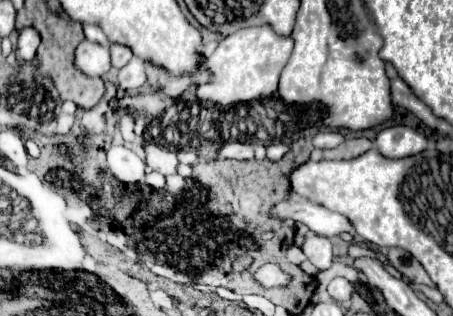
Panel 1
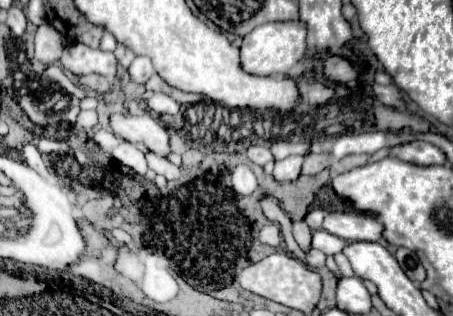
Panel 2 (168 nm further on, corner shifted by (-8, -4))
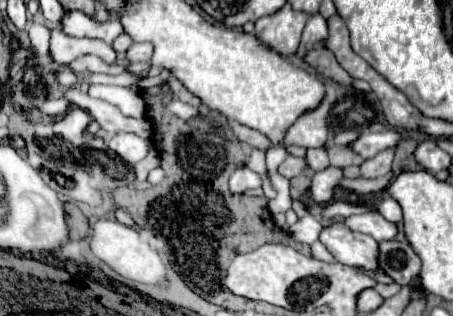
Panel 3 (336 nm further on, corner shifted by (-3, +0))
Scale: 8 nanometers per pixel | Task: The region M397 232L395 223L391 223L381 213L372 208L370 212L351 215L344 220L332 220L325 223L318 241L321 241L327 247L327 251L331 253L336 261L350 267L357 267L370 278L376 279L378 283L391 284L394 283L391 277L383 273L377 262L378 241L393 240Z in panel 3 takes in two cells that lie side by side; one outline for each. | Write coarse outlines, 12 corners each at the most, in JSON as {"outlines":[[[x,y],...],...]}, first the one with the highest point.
{"outlines":[[[373,208],[344,222],[351,230],[375,241],[393,240],[395,223]],[[344,220],[325,223],[318,241],[336,261],[378,283],[394,283],[377,262],[378,241]]]}

